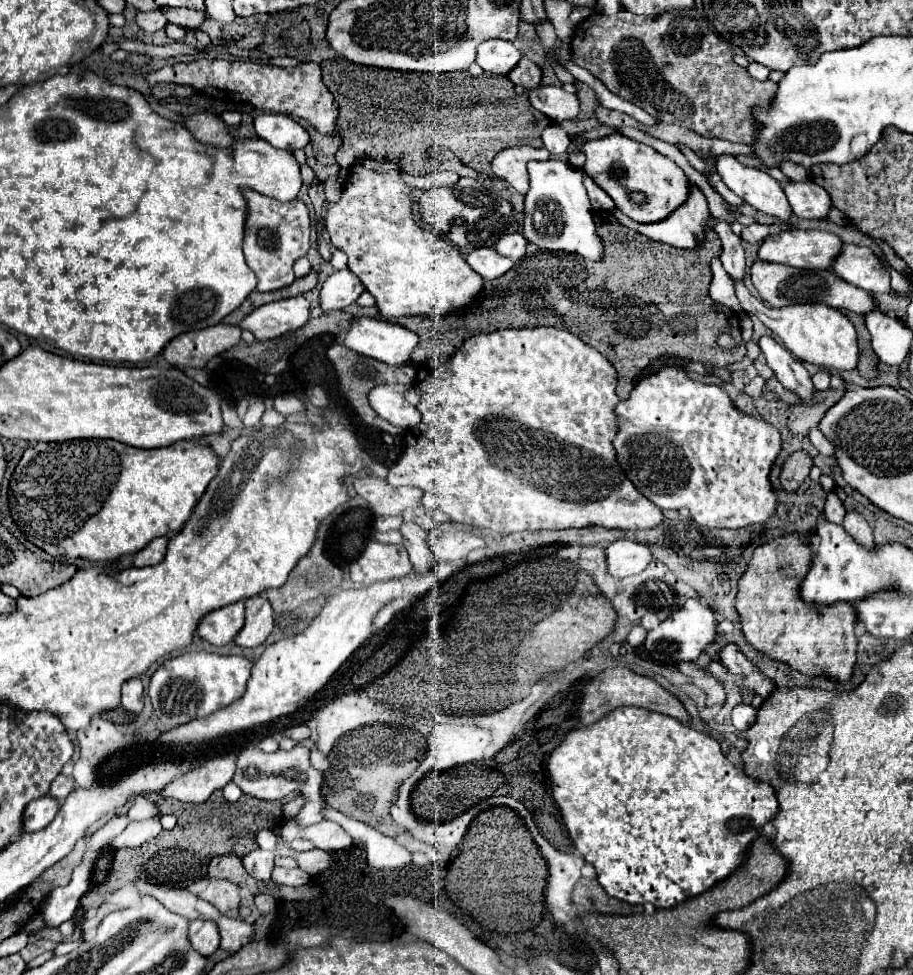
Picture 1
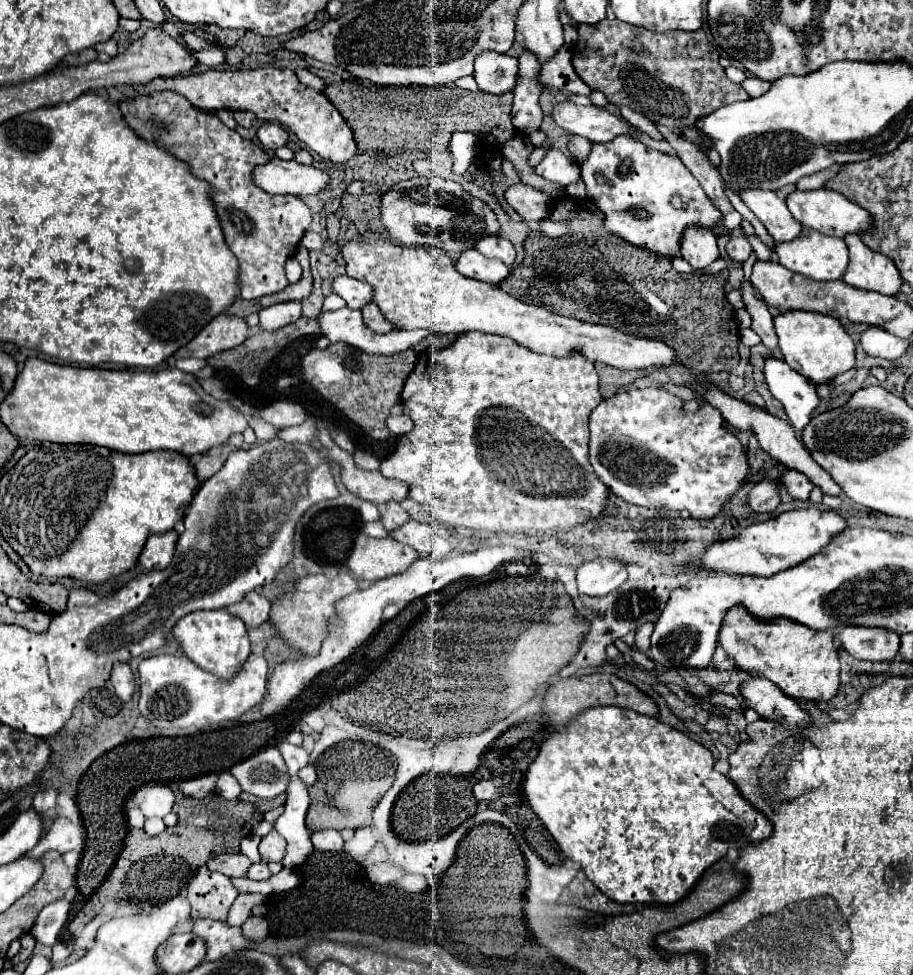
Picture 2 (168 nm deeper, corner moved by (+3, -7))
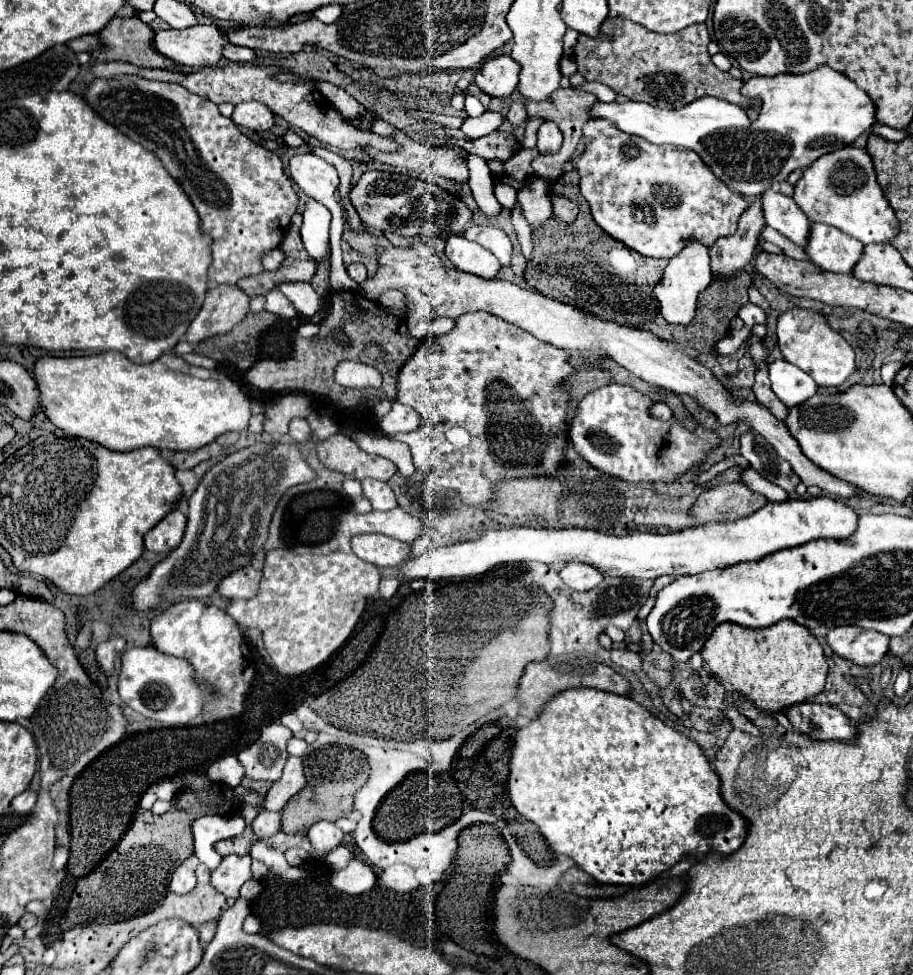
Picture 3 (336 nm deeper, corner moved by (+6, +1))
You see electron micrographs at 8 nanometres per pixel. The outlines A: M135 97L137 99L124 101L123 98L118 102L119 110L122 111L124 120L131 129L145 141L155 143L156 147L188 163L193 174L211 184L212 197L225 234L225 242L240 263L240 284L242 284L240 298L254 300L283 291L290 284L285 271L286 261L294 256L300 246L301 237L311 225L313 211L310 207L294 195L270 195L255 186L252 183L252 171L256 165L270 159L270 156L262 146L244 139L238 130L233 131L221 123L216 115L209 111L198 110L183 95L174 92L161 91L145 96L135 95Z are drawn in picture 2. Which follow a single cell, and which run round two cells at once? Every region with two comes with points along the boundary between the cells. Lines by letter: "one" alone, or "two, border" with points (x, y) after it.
A: one

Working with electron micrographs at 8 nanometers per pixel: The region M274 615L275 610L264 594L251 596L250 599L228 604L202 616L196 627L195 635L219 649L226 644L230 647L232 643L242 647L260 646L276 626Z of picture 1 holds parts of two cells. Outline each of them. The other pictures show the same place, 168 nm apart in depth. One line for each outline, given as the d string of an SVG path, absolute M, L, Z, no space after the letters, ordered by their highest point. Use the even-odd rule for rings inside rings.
M264 594L251 596L243 603L245 604L245 623L236 635L234 643L242 647L260 646L276 626L275 610Z
M243 601L228 604L223 608L217 608L202 616L195 635L205 642L222 649L222 646L232 646L236 635L244 627L245 604Z

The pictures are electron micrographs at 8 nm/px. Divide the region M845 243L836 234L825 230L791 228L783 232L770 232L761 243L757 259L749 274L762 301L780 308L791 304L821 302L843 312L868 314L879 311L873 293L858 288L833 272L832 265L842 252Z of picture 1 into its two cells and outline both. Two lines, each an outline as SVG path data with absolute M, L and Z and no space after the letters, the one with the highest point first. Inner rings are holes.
M791 228L783 232L770 232L761 243L757 259L764 262L787 264L790 267L810 270L832 269L832 265L842 252L845 243L836 234L825 230Z
M758 259L753 263L749 271L751 283L756 287L762 301L771 307L780 308L791 304L821 302L843 312L852 311L856 314L866 315L868 312L879 311L873 293L868 293L866 290L842 280L833 272L833 269L810 270Z

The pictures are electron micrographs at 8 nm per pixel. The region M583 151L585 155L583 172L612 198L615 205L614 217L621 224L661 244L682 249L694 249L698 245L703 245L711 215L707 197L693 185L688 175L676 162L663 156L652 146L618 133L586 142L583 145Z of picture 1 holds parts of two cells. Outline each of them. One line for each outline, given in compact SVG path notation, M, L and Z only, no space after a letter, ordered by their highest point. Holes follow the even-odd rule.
M614 133L598 140L590 140L583 145L583 151L585 175L590 176L612 198L615 209L643 225L662 222L673 214L674 210L686 202L690 189L694 186L676 162L663 156L652 146L623 134Z
M695 186L690 189L686 202L662 222L643 225L630 220L618 209L615 209L613 214L621 224L635 232L661 244L682 249L694 249L703 245L711 215L707 197Z

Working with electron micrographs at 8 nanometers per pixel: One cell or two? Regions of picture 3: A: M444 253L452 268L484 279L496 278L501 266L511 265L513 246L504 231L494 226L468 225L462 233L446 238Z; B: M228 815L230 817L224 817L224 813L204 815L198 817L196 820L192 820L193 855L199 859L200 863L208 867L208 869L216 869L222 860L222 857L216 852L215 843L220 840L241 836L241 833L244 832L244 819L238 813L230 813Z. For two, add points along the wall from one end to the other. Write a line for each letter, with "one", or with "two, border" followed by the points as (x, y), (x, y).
A: two, border (462, 233), (464, 237), (477, 242), (488, 250), (500, 266)
B: one

